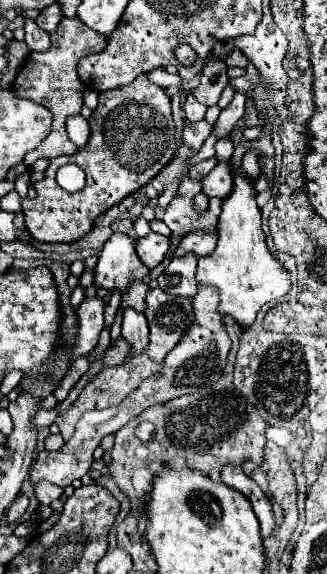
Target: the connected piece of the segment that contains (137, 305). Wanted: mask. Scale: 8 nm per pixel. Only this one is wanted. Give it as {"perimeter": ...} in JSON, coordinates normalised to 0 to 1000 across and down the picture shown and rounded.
{"perimeter":[[[477,486],[462,488],[456,493],[440,493],[419,488],[404,490],[398,500],[373,517],[370,531],[379,535],[379,530],[391,530],[416,542],[440,545],[446,538],[446,530],[440,524],[443,516],[459,502],[477,500],[483,500],[483,491]]]}

